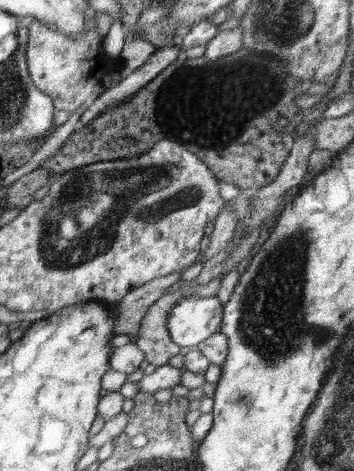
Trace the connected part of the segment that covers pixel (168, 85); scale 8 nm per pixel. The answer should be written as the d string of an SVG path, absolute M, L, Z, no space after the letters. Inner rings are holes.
M241 48L237 52L229 54L223 58L211 60L211 62L203 59L203 57L188 59L184 56L184 54L182 54L177 60L175 60L175 62L173 62L173 64L165 68L161 74L153 78L153 81L149 82L147 87L137 92L137 95L129 97L127 101L123 101L123 103L115 105L113 109L109 109L109 111L100 114L95 121L92 121L85 126L77 126L76 130L74 130L74 133L70 136L69 140L64 144L64 146L59 149L59 151L53 155L53 157L41 162L41 165L45 166L45 169L50 170L50 173L52 174L50 178L55 178L55 176L63 174L68 170L77 168L81 165L87 166L93 164L94 162L116 161L119 159L129 160L131 157L141 156L142 154L145 154L147 150L157 144L159 140L169 138L169 140L175 140L175 142L183 144L183 146L185 146L187 150L191 150L193 154L197 154L199 159L201 159L201 162L204 162L209 167L209 170L213 171L214 176L216 176L220 182L233 184L233 186L241 188L241 190L244 192L253 191L255 189L267 186L275 180L275 177L279 174L284 160L288 157L288 153L292 148L294 138L296 137L295 131L301 124L302 116L304 114L304 111L299 109L295 104L295 102L301 98L301 94L299 97L295 91L297 87L304 91L306 86L303 84L303 81L301 81L301 78L291 77L291 75L287 76L287 74L283 72L283 64L281 64L281 62L277 62L277 60L273 60L273 58L267 58L267 56L263 58L263 56L251 54L251 52L247 52L245 48ZM280 117L287 119L287 124L285 124L285 126L279 126Z

